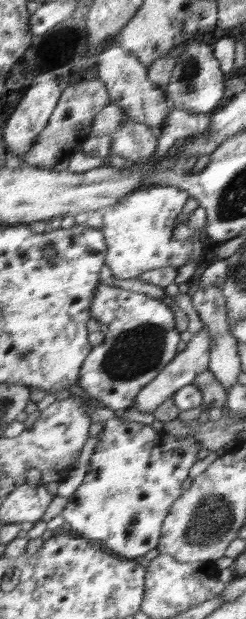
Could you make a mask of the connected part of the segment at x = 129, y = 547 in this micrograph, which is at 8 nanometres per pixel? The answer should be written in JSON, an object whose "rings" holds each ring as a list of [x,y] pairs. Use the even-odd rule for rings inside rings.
{"rings":[[[84,398],[81,405],[89,420],[103,428],[91,452],[88,472],[61,514],[82,538],[105,543],[105,547],[126,559],[145,556],[159,545],[164,519],[173,501],[183,494],[181,485],[197,461],[201,444],[196,438],[179,439],[175,435],[157,433],[151,424],[122,421],[113,410],[91,406]],[[147,439],[151,443],[147,443]]]}

